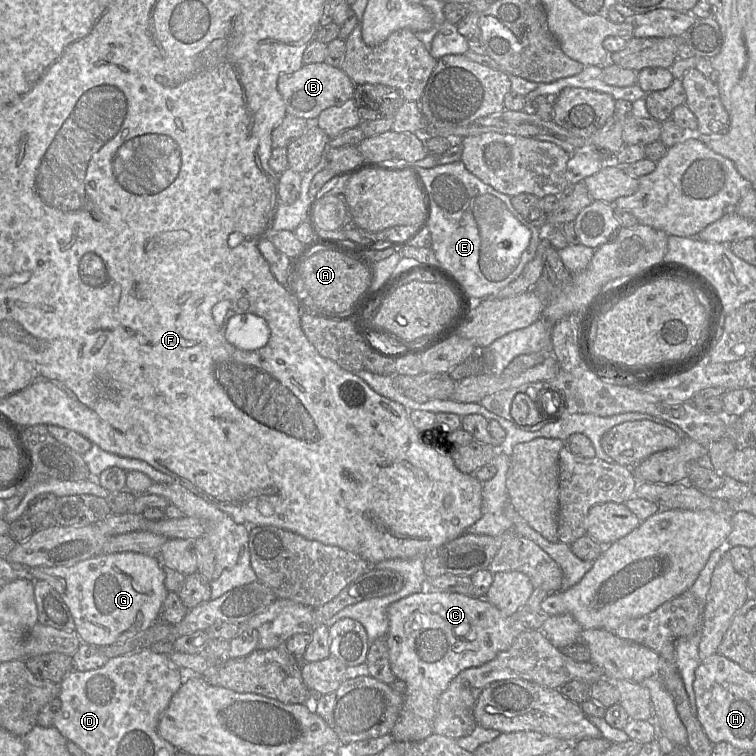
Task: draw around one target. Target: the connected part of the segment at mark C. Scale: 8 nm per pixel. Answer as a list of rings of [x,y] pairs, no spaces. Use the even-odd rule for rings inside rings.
[[[425,589],[421,592],[411,594],[392,603],[388,608],[389,630],[387,632],[387,645],[389,649],[389,662],[392,672],[398,680],[404,681],[406,684],[406,691],[403,695],[403,705],[399,713],[399,717],[391,730],[390,735],[395,742],[412,742],[420,741],[433,733],[433,724],[437,714],[437,705],[440,695],[447,689],[450,682],[463,670],[479,667],[491,660],[493,660],[500,652],[510,648],[514,639],[523,631],[526,630],[524,624],[515,618],[515,615],[507,616],[503,614],[497,607],[486,600],[485,597],[466,596],[459,593],[436,591]]]

